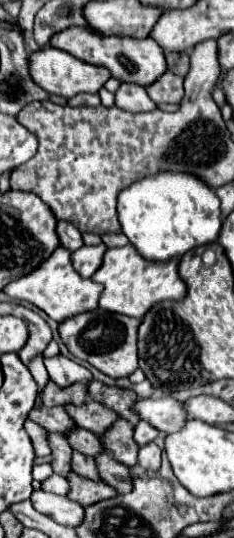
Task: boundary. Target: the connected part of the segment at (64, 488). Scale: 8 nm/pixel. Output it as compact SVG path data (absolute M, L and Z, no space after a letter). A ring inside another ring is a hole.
M53 475L41 483L41 489L47 493L55 493L55 495L67 495L69 493L69 481L61 475Z

